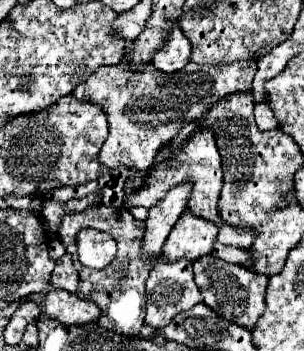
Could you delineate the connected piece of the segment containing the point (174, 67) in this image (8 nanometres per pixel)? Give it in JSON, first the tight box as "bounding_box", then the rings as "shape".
{"bounding_box":[151,20,191,72],"shape":[[[173,20],[165,46],[161,46],[153,54],[151,62],[161,72],[177,72],[189,62],[189,54],[191,54],[191,42],[181,32],[179,22]]]}

